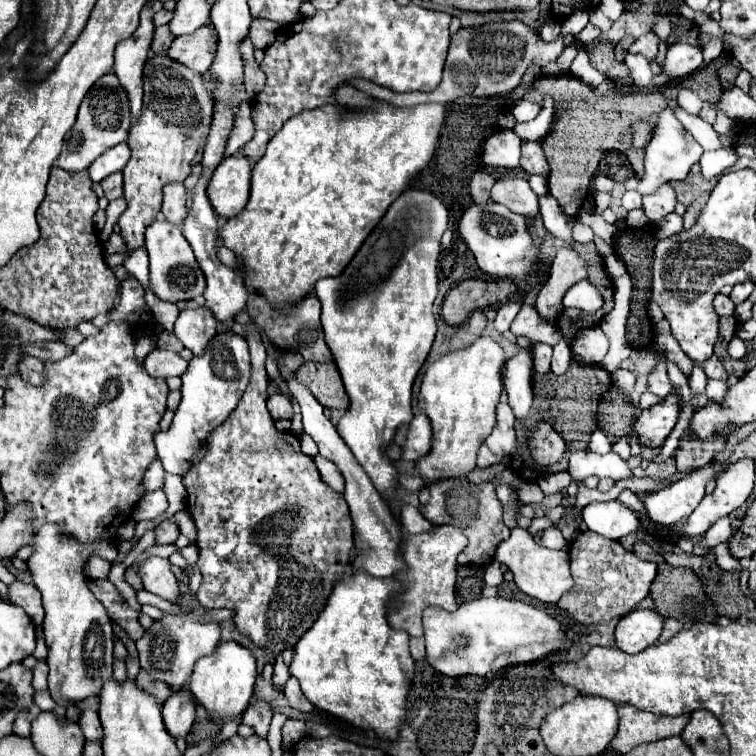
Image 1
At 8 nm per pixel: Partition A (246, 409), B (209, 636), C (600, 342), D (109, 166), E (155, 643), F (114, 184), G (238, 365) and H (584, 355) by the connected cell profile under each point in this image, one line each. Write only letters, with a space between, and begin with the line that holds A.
A
B E
C H
D
F
G

